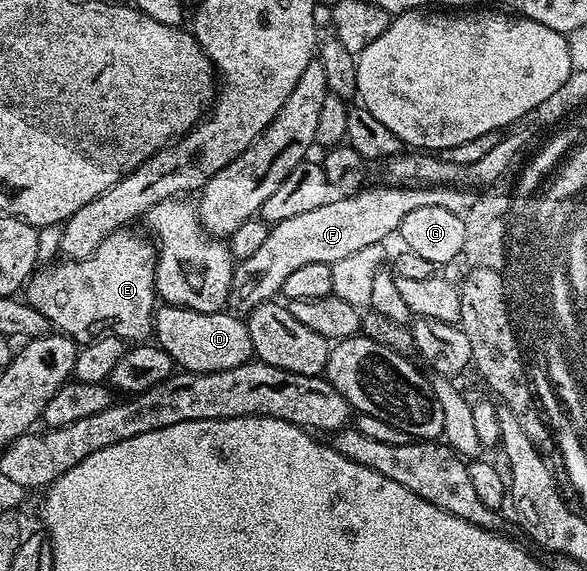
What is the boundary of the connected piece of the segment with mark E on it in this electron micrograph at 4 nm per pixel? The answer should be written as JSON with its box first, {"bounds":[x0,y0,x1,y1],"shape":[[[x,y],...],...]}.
{"bounds":[25,228,157,343],"shape":[[[126,228],[109,235],[93,251],[93,255],[81,258],[80,261],[60,260],[46,267],[36,268],[30,281],[25,286],[25,300],[58,332],[72,337],[76,343],[96,341],[102,337],[120,337],[125,343],[143,343],[152,336],[153,314],[157,308],[155,291],[155,266],[157,250],[150,240],[142,241],[139,237],[127,233]]]}

